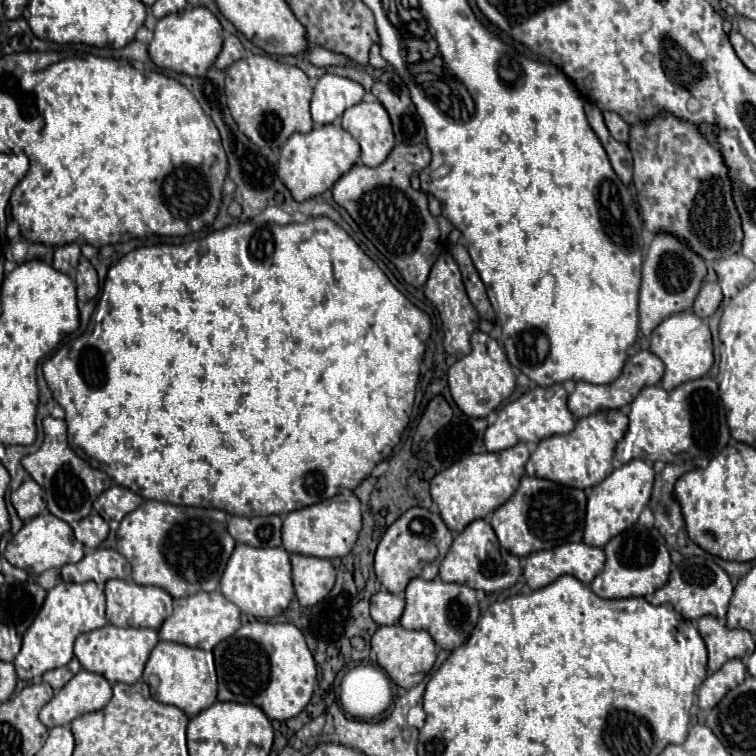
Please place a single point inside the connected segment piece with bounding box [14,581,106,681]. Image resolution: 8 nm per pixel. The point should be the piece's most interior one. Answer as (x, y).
(69, 609)

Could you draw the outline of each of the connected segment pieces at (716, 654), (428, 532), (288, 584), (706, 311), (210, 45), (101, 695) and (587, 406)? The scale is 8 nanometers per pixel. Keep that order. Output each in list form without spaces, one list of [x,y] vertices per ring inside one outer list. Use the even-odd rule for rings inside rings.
[[[700,617],[698,631],[708,647],[708,669],[718,671],[728,659],[742,659],[754,651],[754,639],[744,629],[728,629],[716,617]]]
[[[412,507],[406,513],[402,513],[384,533],[384,537],[378,543],[376,555],[374,555],[374,573],[376,579],[386,587],[386,591],[394,595],[402,595],[408,581],[414,577],[420,579],[434,579],[438,577],[438,567],[442,561],[442,555],[438,551],[438,541],[446,537],[446,547],[452,543],[452,533],[444,525],[438,513],[432,513],[424,507]]]
[[[236,545],[222,581],[220,581],[220,591],[222,595],[236,603],[246,615],[254,615],[256,619],[274,619],[286,607],[290,605],[294,597],[294,587],[292,587],[292,573],[290,573],[290,559],[286,549],[282,547],[248,547],[248,545]]]
[[[704,283],[696,301],[694,301],[694,313],[698,317],[710,317],[718,305],[722,303],[722,289],[718,283]]]
[[[188,7],[180,13],[162,17],[154,27],[154,39],[148,45],[150,59],[160,69],[172,69],[192,77],[202,77],[216,61],[222,49],[222,25],[206,7]]]
[[[82,669],[40,709],[40,721],[48,729],[68,725],[84,713],[104,709],[110,699],[110,683],[102,675]]]
[[[638,351],[636,355],[632,355],[624,369],[622,369],[622,375],[610,383],[610,385],[592,385],[592,383],[576,383],[576,389],[574,393],[568,397],[568,409],[574,413],[576,419],[582,419],[582,417],[588,417],[590,413],[598,411],[598,409],[624,409],[626,405],[632,403],[632,399],[638,395],[638,391],[646,385],[658,385],[660,379],[664,375],[664,363],[650,351]]]

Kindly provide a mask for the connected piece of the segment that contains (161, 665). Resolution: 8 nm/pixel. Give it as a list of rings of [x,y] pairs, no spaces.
[[[158,641],[158,645],[150,651],[150,657],[144,665],[142,679],[144,683],[148,683],[150,693],[156,701],[174,705],[182,709],[188,717],[194,717],[202,709],[208,709],[217,700],[218,673],[214,663],[214,649],[204,651],[178,645],[178,643]]]

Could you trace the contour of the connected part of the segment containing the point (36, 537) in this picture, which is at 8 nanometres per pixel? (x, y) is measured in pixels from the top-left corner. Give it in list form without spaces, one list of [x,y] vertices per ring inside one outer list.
[[[44,513],[24,523],[24,527],[8,543],[4,555],[14,567],[26,569],[32,575],[40,575],[48,569],[60,569],[66,563],[78,563],[84,557],[84,545],[76,541],[68,523],[56,519],[52,513]]]

